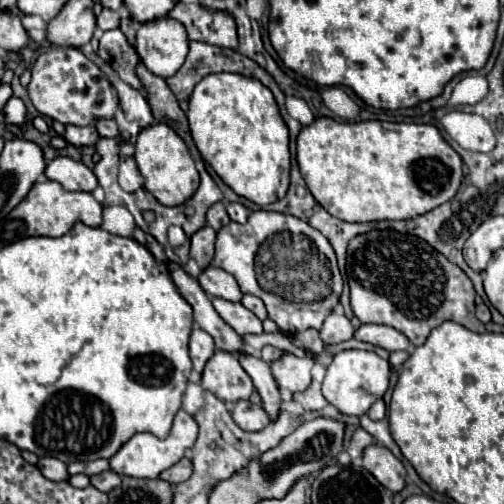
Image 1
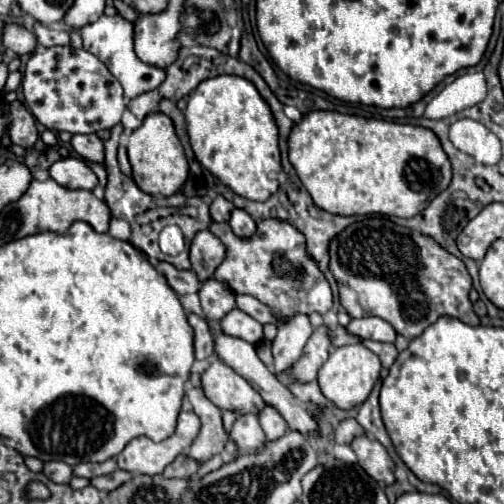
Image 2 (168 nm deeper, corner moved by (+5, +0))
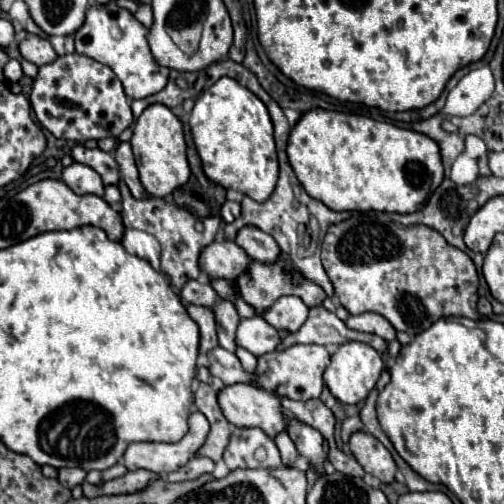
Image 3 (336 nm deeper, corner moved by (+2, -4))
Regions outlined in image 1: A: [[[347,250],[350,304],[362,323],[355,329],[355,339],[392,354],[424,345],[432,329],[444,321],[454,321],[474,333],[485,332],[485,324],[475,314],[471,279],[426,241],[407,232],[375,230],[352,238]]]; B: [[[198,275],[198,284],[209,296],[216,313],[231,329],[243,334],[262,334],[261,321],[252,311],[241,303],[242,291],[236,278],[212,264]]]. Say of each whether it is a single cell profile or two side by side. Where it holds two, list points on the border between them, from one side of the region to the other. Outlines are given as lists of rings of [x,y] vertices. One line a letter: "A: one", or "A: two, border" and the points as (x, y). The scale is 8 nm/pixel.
A: two, border (362, 324), (376, 323), (393, 326), (407, 338), (412, 346)
B: two, border (209, 296), (219, 296), (223, 299), (240, 302)

